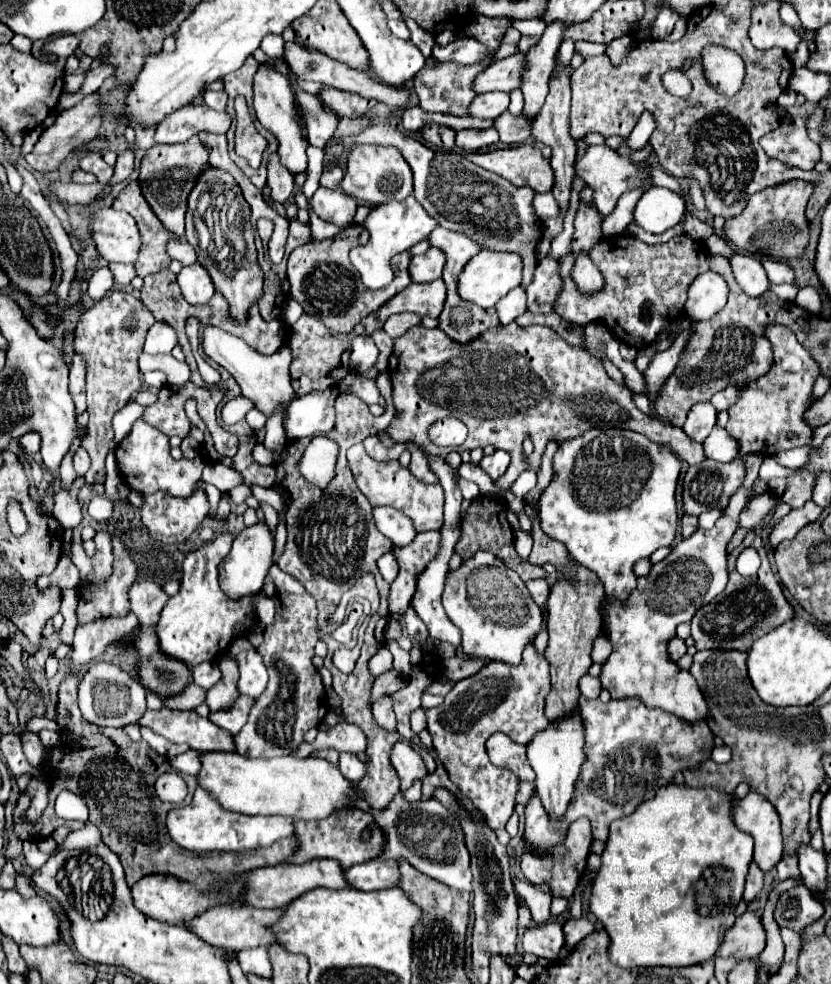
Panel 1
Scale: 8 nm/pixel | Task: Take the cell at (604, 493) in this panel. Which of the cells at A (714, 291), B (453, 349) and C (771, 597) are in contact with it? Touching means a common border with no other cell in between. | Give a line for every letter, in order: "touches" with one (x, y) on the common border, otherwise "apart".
A: apart
B: touches (627, 429)
C: apart

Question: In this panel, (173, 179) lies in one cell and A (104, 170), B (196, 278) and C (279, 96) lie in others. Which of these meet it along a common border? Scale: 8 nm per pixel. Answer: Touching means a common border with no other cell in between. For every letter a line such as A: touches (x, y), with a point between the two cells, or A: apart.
A: apart
B: apart
C: apart

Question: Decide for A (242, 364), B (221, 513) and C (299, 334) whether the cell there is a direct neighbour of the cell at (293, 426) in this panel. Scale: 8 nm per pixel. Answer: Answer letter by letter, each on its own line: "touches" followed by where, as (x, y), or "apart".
A: touches (287, 408)
B: apart
C: touches (313, 392)

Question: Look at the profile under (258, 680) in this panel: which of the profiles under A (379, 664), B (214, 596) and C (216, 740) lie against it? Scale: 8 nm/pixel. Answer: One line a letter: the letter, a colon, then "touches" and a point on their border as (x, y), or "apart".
A: apart
B: touches (229, 644)
C: apart

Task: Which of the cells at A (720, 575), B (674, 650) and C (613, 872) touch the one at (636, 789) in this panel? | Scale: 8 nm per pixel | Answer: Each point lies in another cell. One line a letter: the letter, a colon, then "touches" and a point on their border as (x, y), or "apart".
A: touches (661, 709)
B: apart
C: touches (636, 807)

